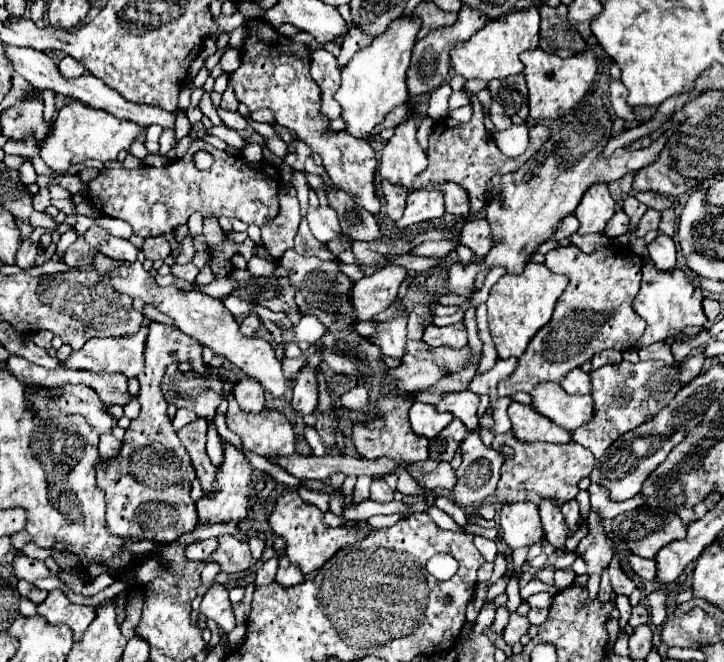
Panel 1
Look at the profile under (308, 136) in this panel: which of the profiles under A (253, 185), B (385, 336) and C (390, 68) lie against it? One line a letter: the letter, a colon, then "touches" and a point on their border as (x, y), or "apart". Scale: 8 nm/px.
A: apart
B: apart
C: touches (356, 137)

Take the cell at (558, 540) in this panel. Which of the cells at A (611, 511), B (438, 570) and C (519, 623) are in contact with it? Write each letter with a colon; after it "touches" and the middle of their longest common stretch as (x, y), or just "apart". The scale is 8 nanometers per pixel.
A: apart
B: apart
C: apart

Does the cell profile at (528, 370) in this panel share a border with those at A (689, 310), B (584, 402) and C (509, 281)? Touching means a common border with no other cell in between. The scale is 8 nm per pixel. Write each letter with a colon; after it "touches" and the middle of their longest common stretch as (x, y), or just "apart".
A: touches (632, 304)
B: touches (543, 381)
C: touches (554, 306)

